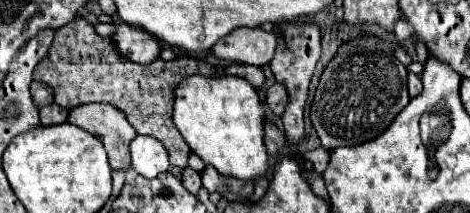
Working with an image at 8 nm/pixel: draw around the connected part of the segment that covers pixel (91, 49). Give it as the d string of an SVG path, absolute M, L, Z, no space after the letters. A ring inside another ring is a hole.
M75 17L71 23L57 29L47 57L33 71L33 79L43 81L53 89L55 103L59 107L69 109L93 101L117 107L139 135L151 135L159 139L169 153L169 163L183 169L191 151L171 121L173 91L187 75L213 75L213 71L213 65L191 57L177 57L167 63L159 59L151 65L131 63L115 53L109 37L99 37L93 31L93 25L81 17Z

